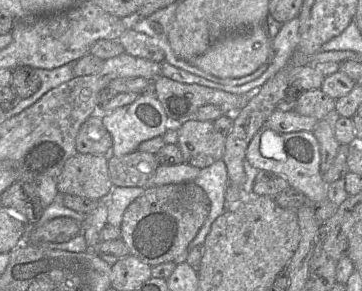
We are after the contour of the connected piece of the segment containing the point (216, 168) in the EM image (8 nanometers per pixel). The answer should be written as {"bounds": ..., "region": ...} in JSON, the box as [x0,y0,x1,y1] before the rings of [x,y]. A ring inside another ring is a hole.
{"bounds":[174,160,230,265],"region":[[[218,160],[212,165],[201,169],[193,183],[200,186],[207,193],[211,201],[211,209],[207,220],[196,237],[189,244],[184,253],[174,260],[176,265],[184,262],[185,256],[189,251],[192,251],[196,246],[204,244],[213,222],[225,212],[225,191],[230,184],[230,180],[224,161]]]}

